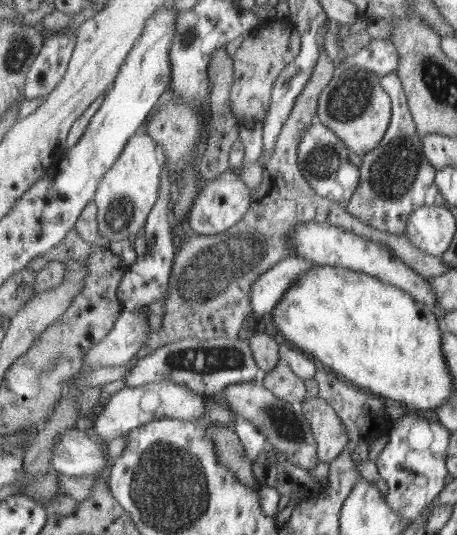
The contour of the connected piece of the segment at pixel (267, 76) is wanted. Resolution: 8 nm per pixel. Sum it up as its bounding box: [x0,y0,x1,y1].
[228,19,302,119]

